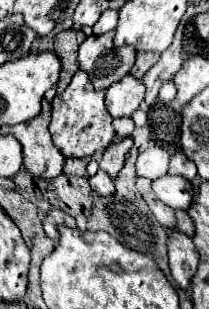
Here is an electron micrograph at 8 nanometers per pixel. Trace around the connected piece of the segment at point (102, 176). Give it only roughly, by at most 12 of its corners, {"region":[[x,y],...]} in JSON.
{"region":[[105,170],[91,176],[89,184],[99,196],[111,196],[115,184]]}

